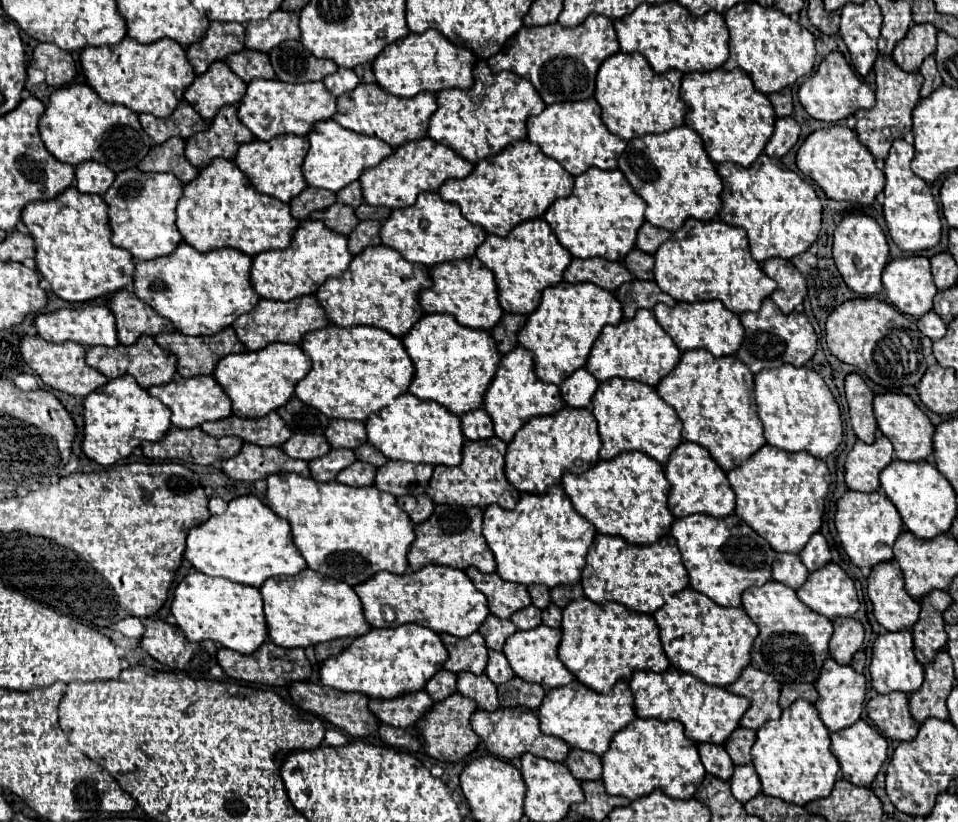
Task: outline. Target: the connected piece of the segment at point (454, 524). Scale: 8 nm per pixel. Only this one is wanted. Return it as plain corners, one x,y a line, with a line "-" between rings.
436,505
434,513
420,525
414,527
416,539
408,551
408,563
412,571
426,565
446,565
466,571
468,567
478,567
482,573
492,573
496,569
494,555
482,537
482,509
478,507
458,507
458,505

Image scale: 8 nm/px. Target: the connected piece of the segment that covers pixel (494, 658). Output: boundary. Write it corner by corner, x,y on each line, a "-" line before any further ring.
488,651
488,665
486,665
486,675
490,677
492,683
500,685
506,683
508,679
514,677
514,671
508,665
508,659
502,651

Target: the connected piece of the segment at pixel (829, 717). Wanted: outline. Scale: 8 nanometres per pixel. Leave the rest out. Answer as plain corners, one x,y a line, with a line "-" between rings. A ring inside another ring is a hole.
828,657
814,685
818,691
818,701
814,703
814,707
818,709
820,719
826,723
828,731
844,729
860,719
864,699
866,699
866,677
862,673
856,673
850,665
840,665
832,657

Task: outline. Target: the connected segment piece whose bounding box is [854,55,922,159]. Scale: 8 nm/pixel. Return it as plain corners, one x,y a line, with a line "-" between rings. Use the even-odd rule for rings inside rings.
878,55
874,63
874,73
876,73
876,105
872,109
858,109
854,113
856,117
856,133
862,145
866,145
874,157
884,159
890,151
890,139
882,135
882,129
886,127
896,127
900,133
910,131
912,127
912,109
920,101
920,87
922,87
922,77
918,71
908,73
902,67
896,65
896,61
890,55

